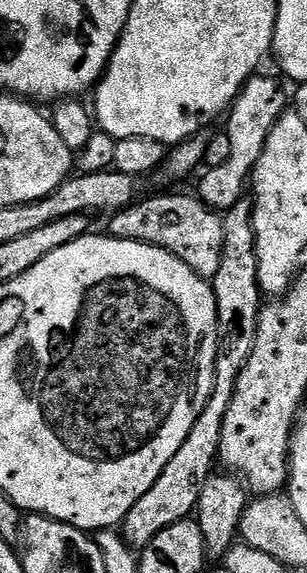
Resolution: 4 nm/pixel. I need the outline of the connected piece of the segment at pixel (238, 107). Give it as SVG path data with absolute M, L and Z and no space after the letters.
M254 75L242 85L237 100L228 110L227 132L231 139L231 155L227 163L222 163L214 169L206 168L200 174L201 182L195 189L196 196L201 198L208 209L216 209L222 215L246 196L253 169L259 163L259 155L263 155L267 135L271 135L271 127L275 127L277 120L287 111L285 93L281 90L280 83L273 77L261 76Z

